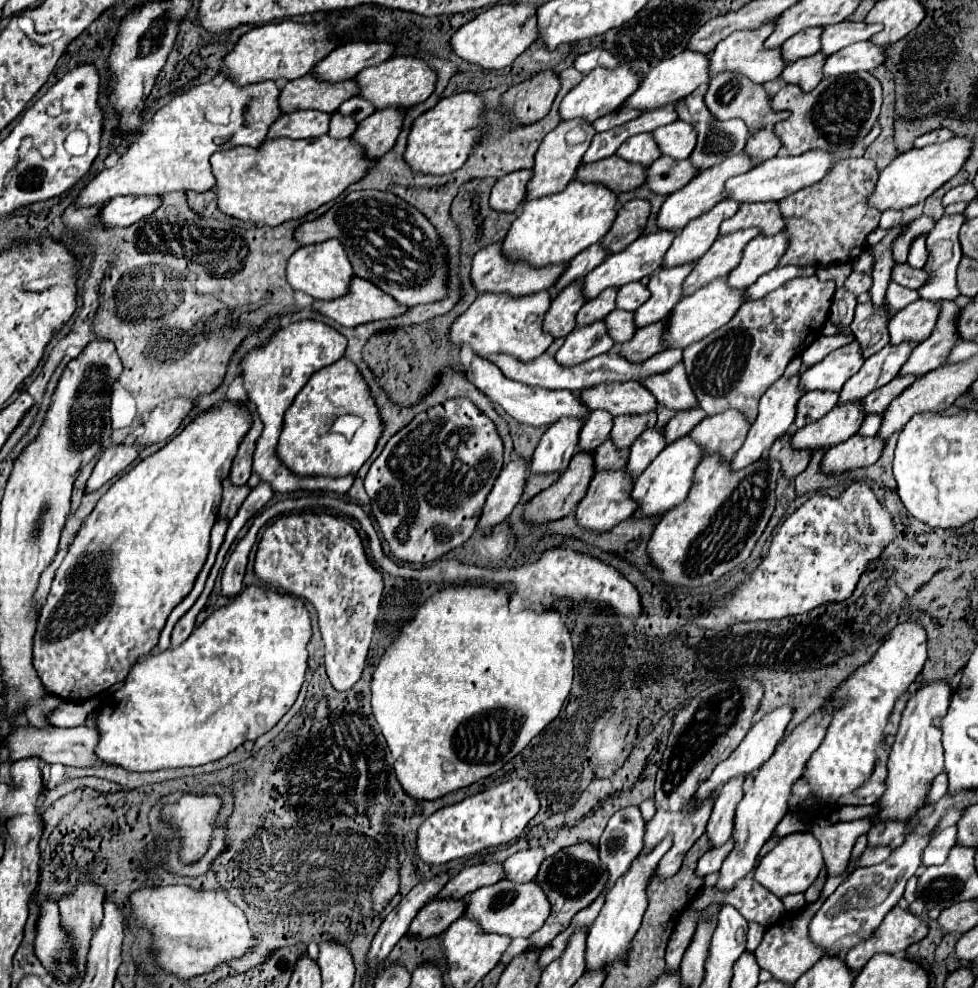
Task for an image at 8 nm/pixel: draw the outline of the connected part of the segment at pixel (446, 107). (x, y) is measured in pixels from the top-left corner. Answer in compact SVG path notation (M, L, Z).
M462 92L442 98L432 110L424 112L414 120L412 132L408 136L406 162L414 172L424 174L450 174L464 166L474 146L482 138L484 124L484 98L478 92Z

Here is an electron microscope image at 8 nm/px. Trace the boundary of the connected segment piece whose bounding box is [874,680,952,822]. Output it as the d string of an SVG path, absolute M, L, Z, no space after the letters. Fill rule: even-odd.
M936 680L930 684L924 684L908 702L900 730L896 734L890 760L888 760L888 778L886 778L886 792L880 802L880 814L874 818L874 822L880 822L884 818L896 818L896 820L906 820L910 814L918 808L922 808L924 798L930 790L930 782L934 776L942 772L942 732L940 728L934 726L934 718L944 716L946 708L950 704L950 684L948 680Z

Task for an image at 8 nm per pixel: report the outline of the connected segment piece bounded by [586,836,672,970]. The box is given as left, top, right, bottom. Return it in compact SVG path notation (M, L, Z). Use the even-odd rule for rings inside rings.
M666 836L662 842L658 842L650 852L642 852L632 866L628 868L626 874L622 874L612 888L606 892L604 896L604 906L598 914L598 918L594 920L590 934L588 934L588 950L586 950L586 968L588 970L598 970L598 968L610 968L612 962L622 960L626 956L628 944L634 938L634 934L640 928L644 910L648 906L648 896L646 896L646 886L660 862L660 858L664 856L664 852L672 846L672 836Z

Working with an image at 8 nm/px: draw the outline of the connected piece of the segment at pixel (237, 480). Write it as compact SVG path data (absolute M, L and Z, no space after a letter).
M252 410L252 426L246 432L244 440L240 442L240 446L238 446L238 454L234 458L232 472L230 472L230 478L238 486L246 484L248 478L250 478L250 472L252 472L252 456L254 456L254 448L256 448L256 440L260 436L260 432L262 432L262 420L258 418L256 410Z

